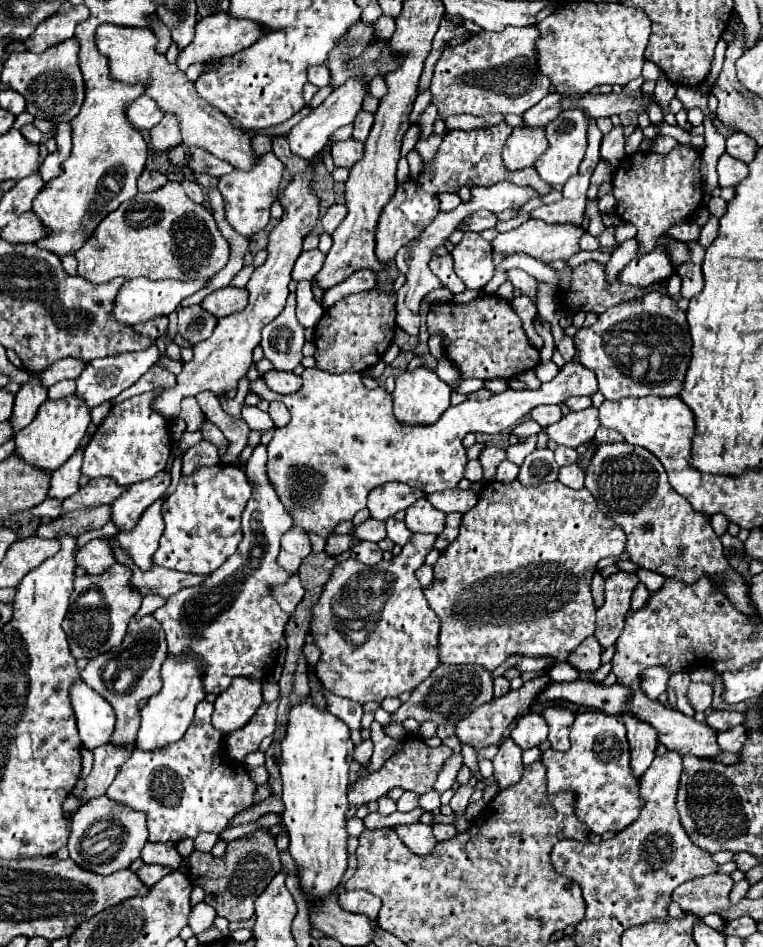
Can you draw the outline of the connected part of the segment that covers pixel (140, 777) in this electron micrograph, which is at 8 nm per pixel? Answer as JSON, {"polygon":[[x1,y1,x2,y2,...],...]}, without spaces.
{"polygon":[[198,703,196,717,186,735,168,747,144,751,136,749,120,767,106,795,134,811,144,811,148,821,148,841,178,843,186,837,196,837,202,831,222,833,228,821,252,805,256,785,248,769,230,759,224,747,224,735,212,725,214,705]]}

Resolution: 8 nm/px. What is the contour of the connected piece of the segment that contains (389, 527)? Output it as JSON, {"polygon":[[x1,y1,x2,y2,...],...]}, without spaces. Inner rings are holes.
{"polygon":[[392,517,392,519,386,519,384,523,386,523,386,533,388,533,388,537,390,537,394,543,398,543,398,545,406,545,406,543,408,543,412,531,404,525,404,521,396,521,396,519]]}

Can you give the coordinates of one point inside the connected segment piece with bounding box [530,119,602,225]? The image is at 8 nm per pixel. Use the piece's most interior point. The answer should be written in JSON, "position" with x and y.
{"position":[570,209]}

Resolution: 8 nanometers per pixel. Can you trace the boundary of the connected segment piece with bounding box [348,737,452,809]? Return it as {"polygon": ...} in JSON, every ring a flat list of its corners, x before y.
{"polygon":[[420,737,406,739,402,749,398,753,394,753,390,759,386,759,386,763,378,771,372,771,366,777,358,777,354,783,350,783,350,787,348,787,350,809,358,809,358,807,366,805,368,801,376,801,380,795,386,795,392,787,402,787,402,789,414,791,418,795,428,793,432,789,438,773,442,771,444,763,450,759,450,755,452,755,452,749,446,745,428,747]]}

